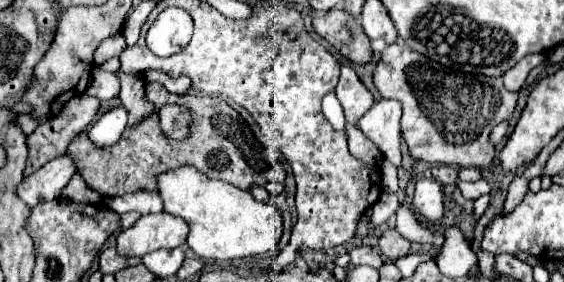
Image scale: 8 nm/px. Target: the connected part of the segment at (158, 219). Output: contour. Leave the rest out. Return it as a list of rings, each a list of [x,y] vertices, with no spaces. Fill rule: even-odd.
[[[170,213],[142,215],[130,229],[116,235],[116,251],[124,257],[146,255],[156,249],[174,249],[186,243],[188,225]]]

